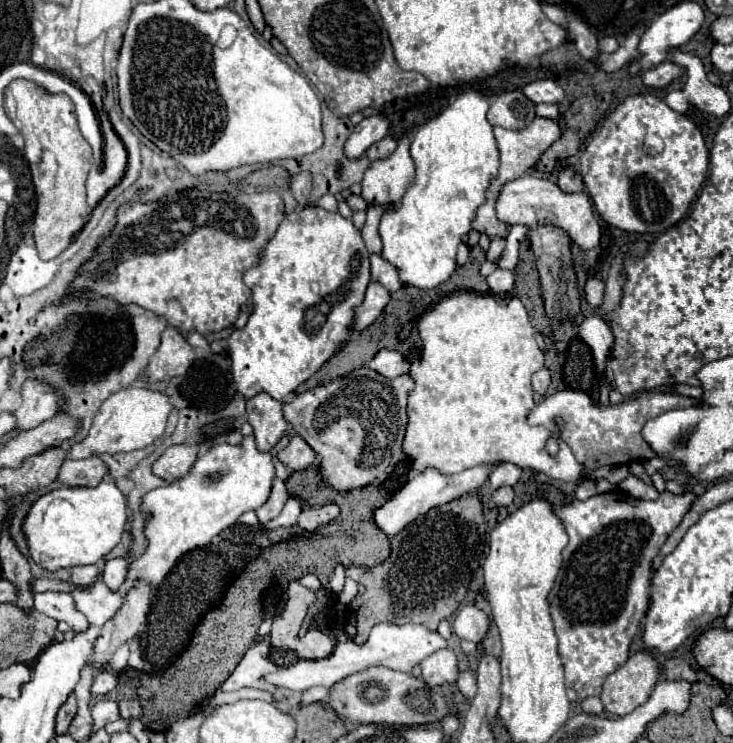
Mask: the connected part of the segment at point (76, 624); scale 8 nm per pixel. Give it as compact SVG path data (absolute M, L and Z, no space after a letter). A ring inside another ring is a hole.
M66 592L34 594L34 608L58 622L66 622L74 632L82 632L86 630L86 626L90 626L86 618L78 614L72 594L66 594Z

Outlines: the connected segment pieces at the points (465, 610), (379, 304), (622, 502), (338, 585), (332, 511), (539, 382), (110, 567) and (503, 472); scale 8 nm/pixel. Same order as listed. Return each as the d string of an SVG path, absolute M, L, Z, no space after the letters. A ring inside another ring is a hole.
M462 606L456 612L456 616L454 616L452 628L454 628L454 632L460 638L470 640L474 644L480 644L484 640L486 632L490 630L490 620L480 608L476 608L476 606Z
M372 282L366 288L362 304L354 308L354 322L350 324L350 330L362 332L364 328L368 328L382 314L388 300L390 300L390 292L384 286L378 286L376 282Z
M614 490L608 494L592 496L584 502L574 500L570 506L554 510L554 514L564 524L570 542L562 552L564 562L560 568L560 576L550 590L548 602L554 632L558 638L558 654L566 672L566 686L574 688L580 700L588 696L598 696L602 692L602 682L606 680L606 676L628 660L630 644L638 634L644 614L648 610L652 560L658 554L660 546L666 542L668 534L682 522L682 516L690 510L692 502L692 492L686 492L684 496L662 492L656 500L648 502L632 498L622 490Z
M338 564L336 570L334 570L334 576L332 576L330 584L328 584L328 590L338 594L338 592L342 592L342 586L344 586L344 566Z
M330 502L330 504L316 504L316 506L304 506L298 518L298 526L306 528L306 530L316 530L318 526L324 526L328 522L332 522L334 518L338 518L340 514L340 506Z
M540 368L534 376L532 376L532 386L538 394L546 394L548 392L548 386L552 382L552 376L550 376L550 370L548 368Z
M116 558L116 560L108 560L104 566L104 574L102 574L102 582L110 588L110 590L118 590L118 586L122 586L122 582L126 580L126 570L128 570L128 560L126 558Z
M508 462L498 464L490 474L490 486L494 490L500 486L514 486L518 482L520 474L522 474L522 468L518 468L516 464L508 464Z

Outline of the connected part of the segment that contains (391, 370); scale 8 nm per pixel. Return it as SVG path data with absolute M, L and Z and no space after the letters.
M380 350L370 362L368 362L370 370L376 370L378 374L386 376L386 378L396 378L400 374L406 374L410 364L404 360L404 356L396 350Z

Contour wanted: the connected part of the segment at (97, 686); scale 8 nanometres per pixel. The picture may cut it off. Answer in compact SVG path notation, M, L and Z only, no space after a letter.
M102 672L102 674L94 680L90 692L102 696L102 694L108 694L110 690L114 690L114 688L116 688L116 676L112 676L112 674L108 674L108 672Z

